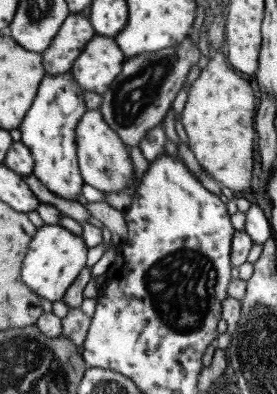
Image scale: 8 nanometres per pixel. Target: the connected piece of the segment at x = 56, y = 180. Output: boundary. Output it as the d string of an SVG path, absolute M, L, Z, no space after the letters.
M67 71L61 74L45 74L38 86L38 93L26 112L19 130L21 131L21 142L30 149L35 159L34 174L52 194L75 200L78 195L84 193L84 181L82 179L77 158L77 137L76 128L87 110L87 103L84 99L83 88L73 79L73 73Z

